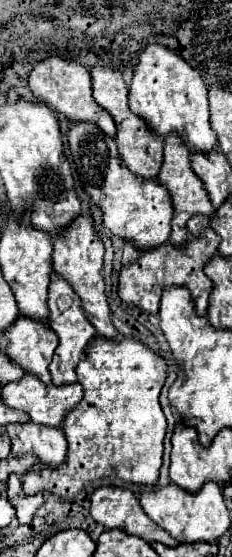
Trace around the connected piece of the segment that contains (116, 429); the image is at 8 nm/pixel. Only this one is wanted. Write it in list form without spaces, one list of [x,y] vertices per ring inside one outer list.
[[[96,336],[96,340],[88,346],[88,356],[78,364],[76,374],[84,388],[84,398],[76,410],[68,412],[62,424],[68,440],[68,460],[54,470],[40,466],[32,468],[32,472],[28,472],[28,476],[22,480],[24,494],[34,496],[38,492],[50,492],[62,500],[74,500],[88,482],[108,476],[118,476],[124,482],[156,486],[158,470],[162,466],[162,440],[166,436],[166,416],[158,402],[162,384],[166,380],[164,360],[134,338],[104,340],[102,336]]]

